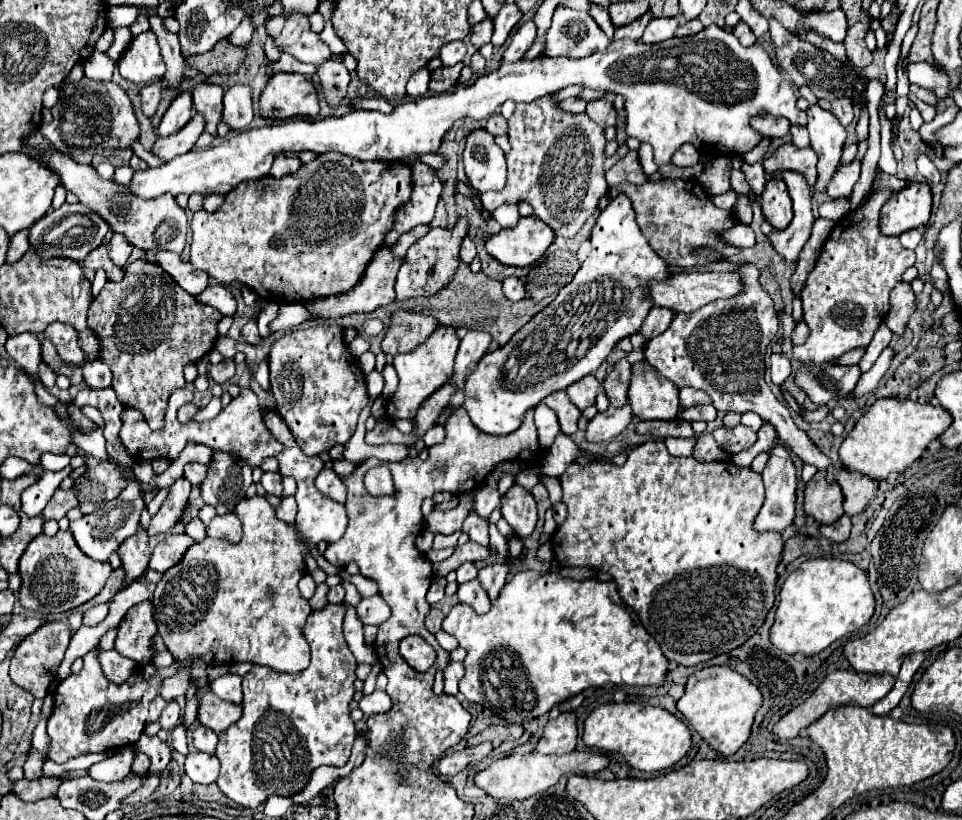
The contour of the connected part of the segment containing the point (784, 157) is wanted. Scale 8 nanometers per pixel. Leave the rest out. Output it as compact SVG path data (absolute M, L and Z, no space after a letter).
M783 143L777 147L771 157L763 161L767 175L777 175L781 171L797 171L805 177L807 185L813 187L817 179L817 153L811 147L797 149L791 143Z

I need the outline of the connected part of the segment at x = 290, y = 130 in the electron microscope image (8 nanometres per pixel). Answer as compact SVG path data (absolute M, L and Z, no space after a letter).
M709 25L709 29L705 27L703 31L699 31L699 33L693 35L693 37L681 37L681 39L679 39L679 37L673 37L673 39L667 39L665 43L655 43L655 45L645 45L645 43L641 43L641 41L625 41L625 39L621 39L621 41L611 41L609 47L607 47L603 53L599 51L599 53L593 53L593 55L583 57L583 59L567 59L567 57L561 57L561 59L545 59L545 57L537 57L537 59L523 59L523 61L517 61L517 63L505 63L505 65L501 65L497 71L479 77L473 85L469 85L469 87L465 87L465 89L461 87L461 89L455 89L455 91L451 91L451 93L427 95L427 97L421 97L421 99L415 99L415 101L399 103L399 105L395 105L395 109L393 109L391 115L383 115L383 113L377 113L377 111L351 111L351 113L347 113L347 115L343 115L343 117L327 117L327 119L323 119L323 121L297 119L297 121L285 121L285 123L281 123L281 125L267 125L267 127L259 127L259 129L247 129L247 131L243 131L243 133L231 137L231 141L221 141L217 147L207 147L207 149L199 149L199 151L189 151L189 153L185 153L185 155L181 155L181 157L177 157L177 159L173 159L173 161L169 161L169 163L165 163L165 165L161 165L161 167L155 167L155 169L147 167L145 171L137 171L137 173L133 175L133 179L131 179L131 183L127 185L127 191L129 191L129 195L141 197L141 199L153 199L153 197L159 197L159 195L163 195L163 193L171 193L171 195L179 195L179 193L187 193L187 195L191 195L191 193L201 193L201 195L221 193L221 195L225 195L225 193L229 193L231 189L235 189L241 181L255 181L255 179L267 177L267 175L269 175L269 169L271 169L271 163L273 163L273 157L275 157L277 151L279 151L279 153L281 153L281 151L293 151L293 153L313 151L313 153L317 153L317 155L329 153L329 151L339 151L339 153L349 155L349 157L353 157L353 159L357 159L357 161L391 161L391 159L403 159L403 157L415 155L415 153L435 153L435 151L439 149L439 145L441 145L441 137L451 129L451 125L453 125L457 119L463 119L463 117L487 119L487 117L493 115L507 99L513 99L515 103L531 103L531 101L535 101L535 99L539 99L539 97L543 97L543 95L551 95L551 93L555 93L555 91L559 91L559 89L565 89L565 87L569 87L569 85L581 85L581 87L585 87L585 89L595 89L595 91L605 91L605 93L623 95L623 97L625 97L625 133L627 133L627 137L637 137L641 143L649 143L649 145L653 147L653 155L655 155L655 163L657 163L657 165L671 165L673 153L675 153L683 143L695 145L697 151L699 151L701 155L707 155L707 157L711 157L711 147L717 149L717 151L721 149L721 151L727 153L727 155L737 155L737 151L739 151L739 153L751 151L751 149L761 141L761 139L757 137L757 133L751 131L751 127L749 127L749 119L751 119L753 115L771 113L771 115L787 117L791 125L799 125L799 127L805 127L805 125L807 125L807 113L805 113L805 111L799 111L799 109L795 107L795 91L789 91L791 85L789 85L787 81L783 81L785 87L769 87L769 65L773 65L773 63L771 63L771 59L769 59L769 55L765 53L763 47L759 47L759 45L743 47L743 45L739 45L739 39L737 39L731 31L725 31L725 29L717 27L717 25Z

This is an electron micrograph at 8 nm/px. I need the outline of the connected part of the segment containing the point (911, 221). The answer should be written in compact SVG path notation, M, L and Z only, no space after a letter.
M909 183L893 193L881 207L881 233L901 235L909 229L923 227L931 215L931 191L927 183Z

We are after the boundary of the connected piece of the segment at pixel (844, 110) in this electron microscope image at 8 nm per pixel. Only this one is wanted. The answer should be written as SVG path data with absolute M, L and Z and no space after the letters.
M847 97L833 99L829 103L821 101L821 107L825 107L827 111L833 111L833 115L837 115L837 119L841 121L841 125L849 125L853 121L853 103Z

